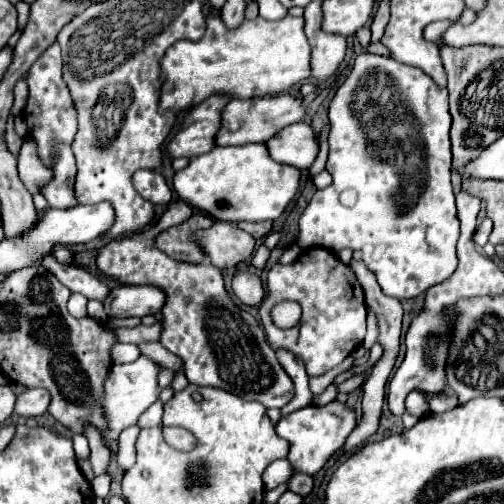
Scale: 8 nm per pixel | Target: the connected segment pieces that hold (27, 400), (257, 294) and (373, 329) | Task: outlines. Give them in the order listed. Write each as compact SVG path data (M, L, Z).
M27 388L23 394L17 396L15 412L19 416L31 418L31 416L41 416L49 408L49 392L45 388Z
M237 272L233 276L231 290L247 306L259 306L265 296L265 290L261 286L261 278L251 272Z
M369 312L367 316L367 336L363 340L363 348L365 350L371 350L371 346L377 342L379 338L379 324L377 324L377 314L375 312Z

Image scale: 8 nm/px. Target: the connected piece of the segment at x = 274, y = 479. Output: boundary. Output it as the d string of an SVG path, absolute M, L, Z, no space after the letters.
M277 460L273 464L269 464L269 468L263 472L263 482L267 490L277 488L279 484L287 484L293 478L295 470L287 460Z

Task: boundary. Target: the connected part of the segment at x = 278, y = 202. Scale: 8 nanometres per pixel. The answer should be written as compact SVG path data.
M265 144L217 146L209 154L191 158L189 166L175 174L173 186L181 200L221 222L277 220L299 192L301 172L275 162Z

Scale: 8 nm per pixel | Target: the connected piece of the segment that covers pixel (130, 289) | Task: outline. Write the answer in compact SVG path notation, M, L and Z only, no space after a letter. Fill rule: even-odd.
M119 286L119 292L113 292L105 300L105 310L109 316L143 318L147 314L157 314L165 306L165 292L157 286Z

